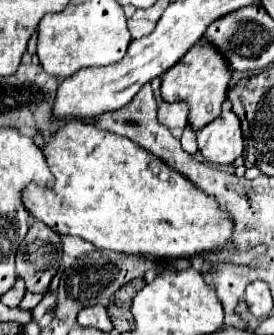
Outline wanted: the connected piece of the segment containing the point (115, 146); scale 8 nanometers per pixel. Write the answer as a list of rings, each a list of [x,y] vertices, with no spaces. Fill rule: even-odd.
[[[72,121],[68,125],[64,125],[58,133],[54,133],[46,145],[42,145],[42,151],[46,153],[46,159],[50,163],[50,171],[54,173],[56,181],[52,189],[44,189],[38,185],[30,185],[30,189],[26,189],[26,193],[22,195],[22,201],[26,205],[26,209],[30,209],[30,213],[46,223],[48,227],[52,227],[56,233],[60,235],[76,235],[82,237],[90,243],[94,243],[98,249],[106,249],[106,251],[116,251],[116,253],[124,253],[124,255],[144,255],[144,257],[194,257],[194,255],[202,255],[206,251],[216,251],[220,247],[226,247],[232,241],[232,231],[234,231],[234,221],[228,215],[228,211],[222,211],[218,207],[218,201],[212,195],[206,195],[202,189],[198,189],[196,185],[192,185],[182,173],[176,173],[172,167],[168,167],[162,159],[158,159],[156,155],[152,155],[150,151],[142,149],[138,143],[130,141],[128,137],[122,135],[114,135],[110,131],[102,131],[96,129],[94,125],[86,125],[80,121]]]

